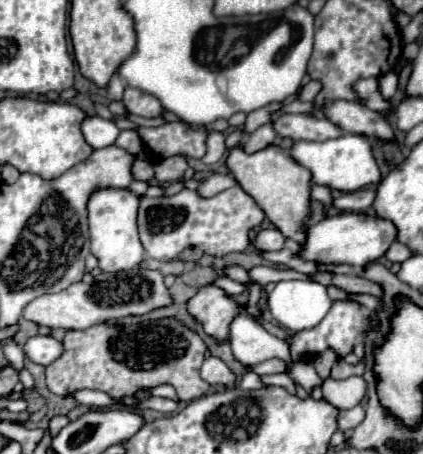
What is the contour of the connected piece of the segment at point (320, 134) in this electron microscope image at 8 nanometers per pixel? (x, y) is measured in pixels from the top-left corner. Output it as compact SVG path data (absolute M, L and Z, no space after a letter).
M281 114L271 122L279 136L291 140L329 140L339 136L339 128L327 118L315 118L307 114Z

